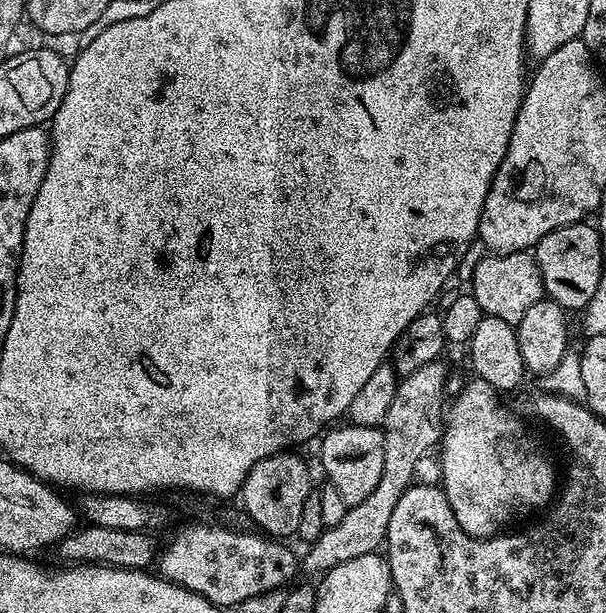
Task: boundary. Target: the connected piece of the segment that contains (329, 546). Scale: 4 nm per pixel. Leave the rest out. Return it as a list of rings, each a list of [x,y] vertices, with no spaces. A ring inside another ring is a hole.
[[[436,361],[429,365],[421,365],[417,373],[402,376],[399,380],[399,388],[389,404],[389,411],[385,413],[381,424],[383,440],[385,441],[385,465],[381,473],[381,479],[377,481],[377,487],[365,501],[357,505],[348,507],[345,517],[341,517],[340,523],[332,527],[324,527],[321,537],[306,548],[307,552],[301,555],[301,567],[307,571],[319,571],[326,573],[337,565],[345,565],[345,561],[353,561],[353,557],[365,557],[374,555],[384,546],[387,530],[389,529],[389,516],[393,514],[393,509],[397,501],[401,501],[401,493],[412,486],[415,470],[419,467],[419,462],[423,459],[423,454],[434,448],[440,442],[445,426],[445,399],[443,403],[443,390],[447,387],[447,367],[443,361]]]

